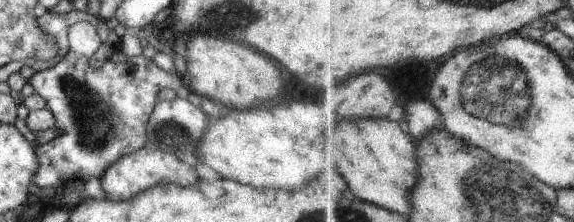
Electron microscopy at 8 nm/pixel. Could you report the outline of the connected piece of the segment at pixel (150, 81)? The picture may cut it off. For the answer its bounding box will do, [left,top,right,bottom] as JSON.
[30,23,184,189]

